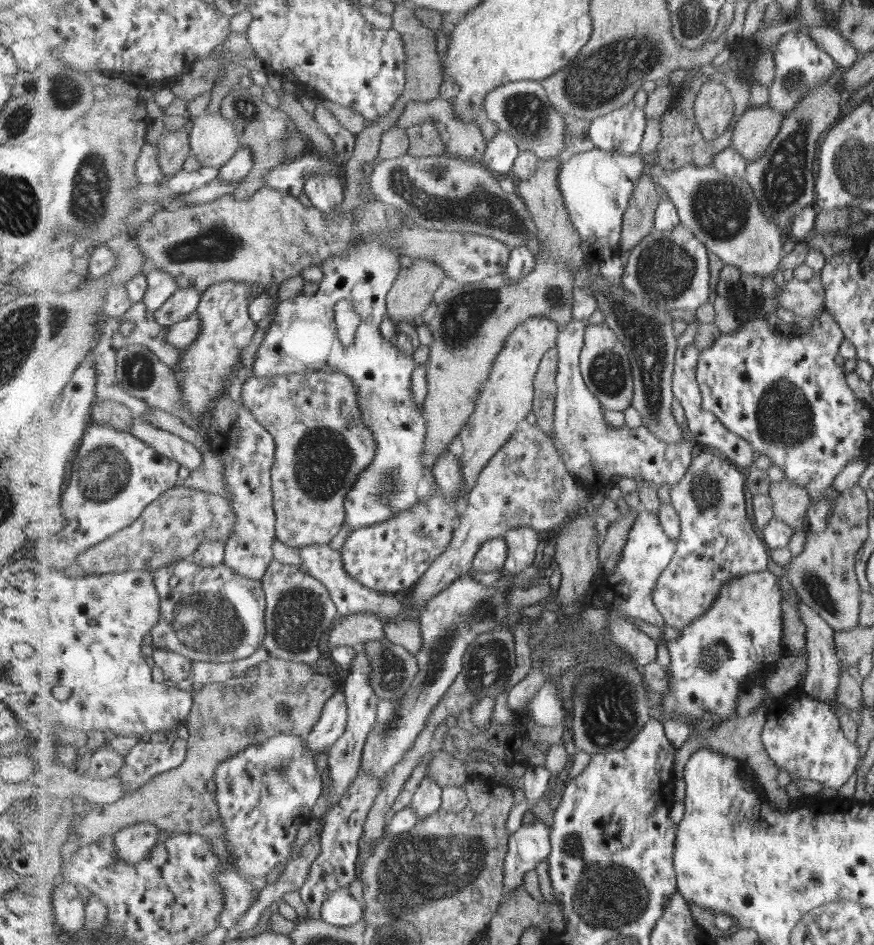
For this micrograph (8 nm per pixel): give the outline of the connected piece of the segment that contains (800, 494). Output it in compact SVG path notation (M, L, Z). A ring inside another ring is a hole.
M784 479L771 482L768 494L773 499L774 518L782 520L796 531L803 531L808 510L813 504L808 488Z

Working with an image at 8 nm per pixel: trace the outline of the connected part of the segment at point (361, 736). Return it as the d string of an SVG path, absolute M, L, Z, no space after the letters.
M363 645L356 647L357 658L351 665L350 673L342 678L343 688L349 705L348 724L345 734L330 748L328 753L328 771L333 786L329 790L329 801L326 811L322 814L322 818L318 818L320 823L319 830L321 835L326 824L327 817L330 812L340 803L340 801L349 793L351 785L357 779L358 772L362 765L363 751L369 736L377 724L377 704L379 697L375 693L375 688L371 685L371 659L367 657L367 650Z

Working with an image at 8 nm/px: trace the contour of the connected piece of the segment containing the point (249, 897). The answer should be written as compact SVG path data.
M216 871L216 879L223 885L226 894L225 910L218 917L219 926L225 929L233 928L239 922L239 916L243 918L251 906L255 904L255 898L260 898L261 891L257 893L255 886L250 884L250 878L239 871Z

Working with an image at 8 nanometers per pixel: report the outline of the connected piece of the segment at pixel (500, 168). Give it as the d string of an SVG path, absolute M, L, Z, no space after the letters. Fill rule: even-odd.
M499 130L488 143L483 165L498 177L511 176L513 165L521 151L511 134Z

